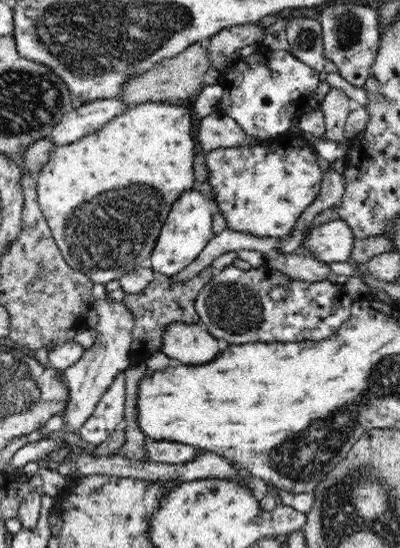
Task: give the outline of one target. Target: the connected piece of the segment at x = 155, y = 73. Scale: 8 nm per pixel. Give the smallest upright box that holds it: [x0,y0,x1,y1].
[119,42,211,106]

